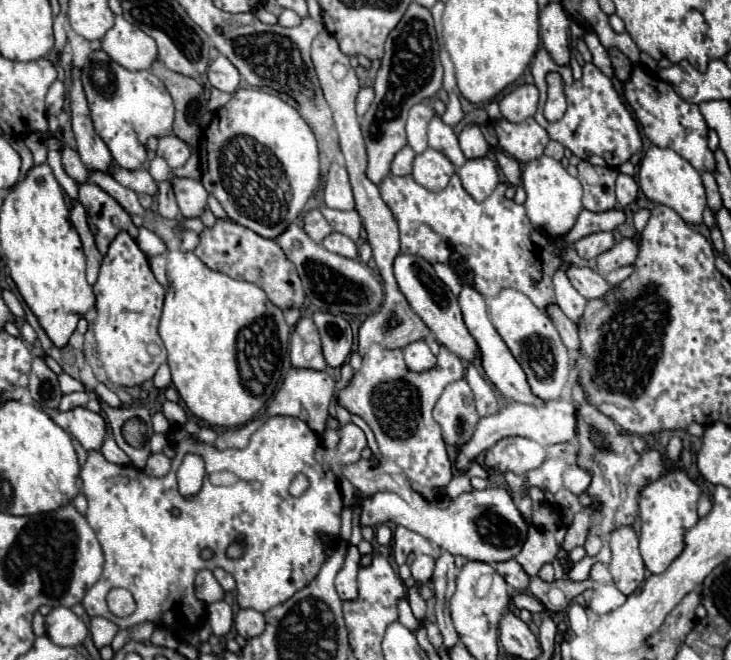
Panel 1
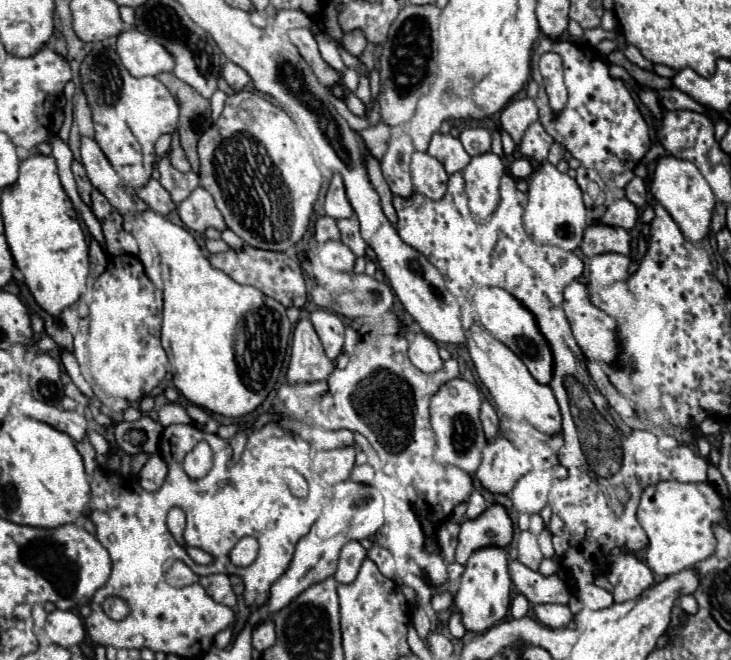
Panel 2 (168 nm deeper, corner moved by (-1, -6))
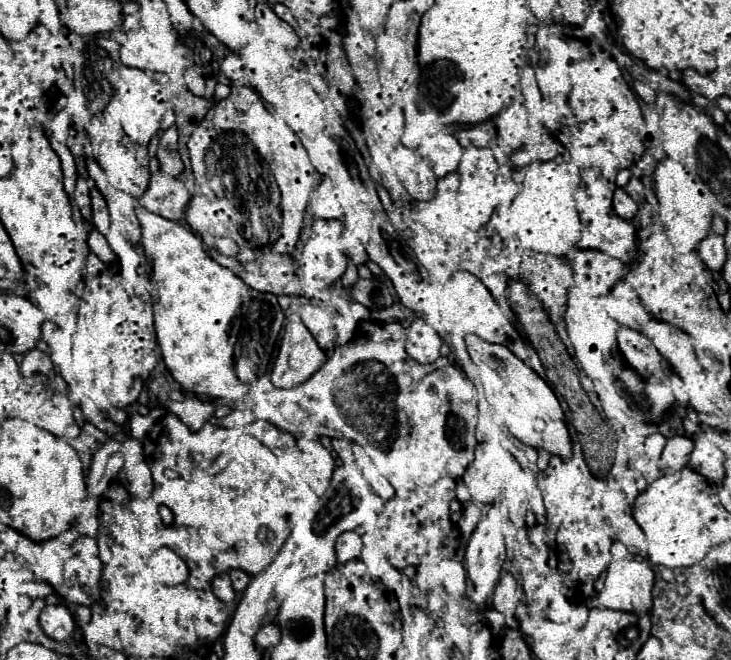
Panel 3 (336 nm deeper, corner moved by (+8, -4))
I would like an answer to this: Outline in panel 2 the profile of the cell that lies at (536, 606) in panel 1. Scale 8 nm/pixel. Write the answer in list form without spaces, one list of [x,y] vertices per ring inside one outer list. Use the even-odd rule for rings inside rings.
[[[538,604],[532,610],[534,610],[534,616],[538,618],[538,622],[542,622],[544,626],[550,626],[550,628],[562,628],[562,626],[570,624],[574,618],[570,608],[562,606],[562,604]]]

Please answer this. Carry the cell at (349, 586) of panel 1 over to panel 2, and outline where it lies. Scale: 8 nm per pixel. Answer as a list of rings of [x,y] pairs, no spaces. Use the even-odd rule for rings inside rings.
[[[356,540],[348,542],[340,552],[338,568],[334,574],[336,582],[338,584],[352,584],[358,576],[358,570],[360,570],[360,564],[364,558],[366,558],[366,550],[362,548],[362,544]]]

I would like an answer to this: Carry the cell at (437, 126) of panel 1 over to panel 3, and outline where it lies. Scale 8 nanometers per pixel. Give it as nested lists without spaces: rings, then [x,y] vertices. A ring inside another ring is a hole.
[[[437,132],[433,136],[423,136],[421,138],[417,154],[431,164],[435,176],[443,176],[447,172],[457,170],[463,148],[453,134]]]

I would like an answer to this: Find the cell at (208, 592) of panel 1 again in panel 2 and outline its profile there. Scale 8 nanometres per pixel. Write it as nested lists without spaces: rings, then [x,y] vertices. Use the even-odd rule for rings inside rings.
[[[212,574],[212,576],[204,576],[198,580],[202,584],[202,588],[206,590],[206,594],[224,606],[234,606],[236,604],[236,594],[232,592],[230,586],[230,578],[226,574]]]

